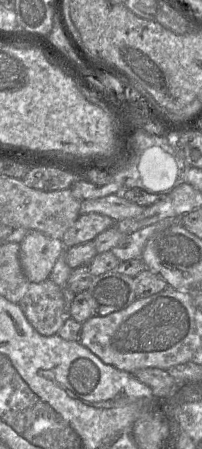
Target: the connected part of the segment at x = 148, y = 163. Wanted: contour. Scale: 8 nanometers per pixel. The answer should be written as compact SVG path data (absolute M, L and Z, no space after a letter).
M157 146L141 154L138 171L144 190L149 193L164 194L171 191L178 177L175 157Z

